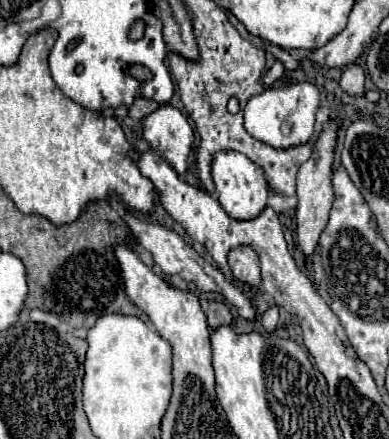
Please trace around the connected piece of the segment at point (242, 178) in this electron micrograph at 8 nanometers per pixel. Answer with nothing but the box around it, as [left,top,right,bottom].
[213,151,269,221]

